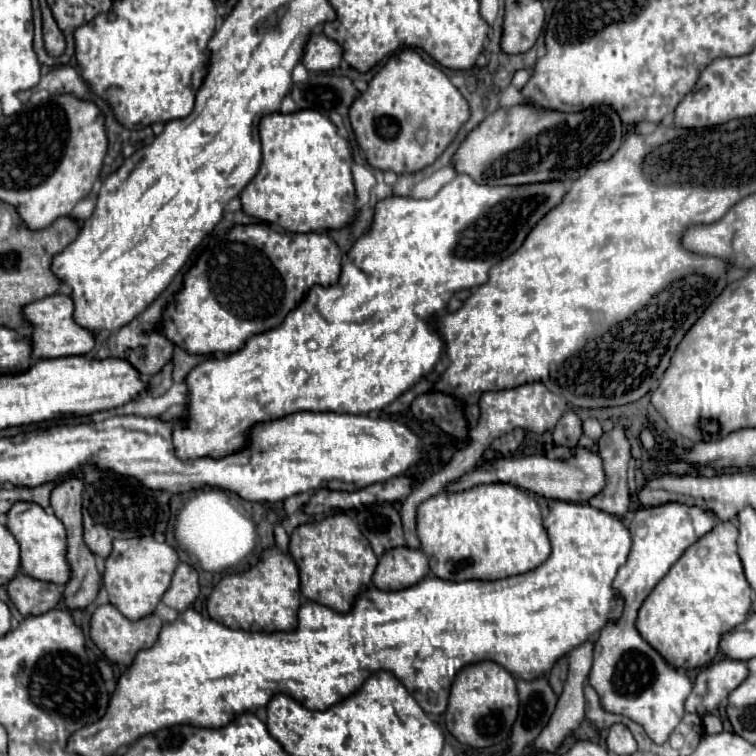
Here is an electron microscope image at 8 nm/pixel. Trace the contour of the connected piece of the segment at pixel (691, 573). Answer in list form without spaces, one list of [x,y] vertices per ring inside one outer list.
[[[725,521],[693,543],[655,585],[639,609],[637,631],[673,667],[697,669],[717,655],[721,635],[743,623],[749,609],[751,587],[737,555],[737,527]]]

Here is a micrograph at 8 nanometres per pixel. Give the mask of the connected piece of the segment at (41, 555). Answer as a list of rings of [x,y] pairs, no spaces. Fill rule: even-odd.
[[[13,503],[7,511],[7,529],[17,539],[21,549],[21,571],[33,579],[65,585],[69,581],[69,563],[65,559],[65,527],[55,515],[45,513],[37,503]]]

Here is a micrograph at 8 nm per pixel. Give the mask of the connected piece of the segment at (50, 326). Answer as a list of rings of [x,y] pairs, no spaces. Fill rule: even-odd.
[[[51,295],[41,301],[29,303],[25,309],[27,321],[33,325],[33,347],[37,347],[37,359],[47,359],[47,357],[69,357],[69,355],[85,355],[89,353],[97,341],[99,335],[77,325],[73,319],[73,299],[71,295]]]

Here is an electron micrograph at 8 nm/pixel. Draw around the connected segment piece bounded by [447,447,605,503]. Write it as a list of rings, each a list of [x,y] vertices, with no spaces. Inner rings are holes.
[[[573,447],[573,457],[567,461],[553,461],[541,455],[525,455],[525,457],[507,457],[497,459],[491,463],[485,463],[483,467],[467,473],[461,481],[449,485],[449,491],[463,491],[481,483],[511,483],[515,487],[521,487],[525,491],[533,491],[537,495],[543,495],[547,499],[559,499],[559,501],[571,501],[571,503],[585,503],[605,487],[605,471],[603,461],[597,453],[587,451],[583,447]]]

